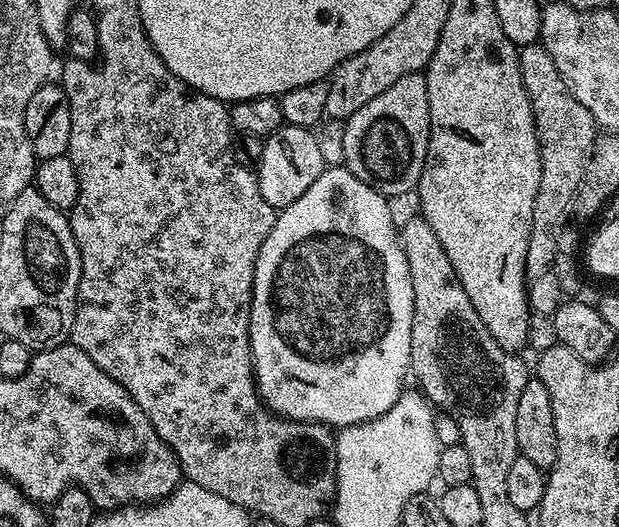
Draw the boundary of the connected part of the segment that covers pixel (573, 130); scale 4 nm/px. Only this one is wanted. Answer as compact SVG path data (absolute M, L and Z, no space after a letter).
M527 43L518 48L518 52L521 81L531 102L541 157L541 185L537 201L533 201L533 225L529 233L529 249L525 253L527 277L533 279L554 268L555 258L561 250L559 238L563 235L563 226L567 223L567 215L569 219L572 214L575 194L595 147L597 124L589 109L573 97L542 43Z

